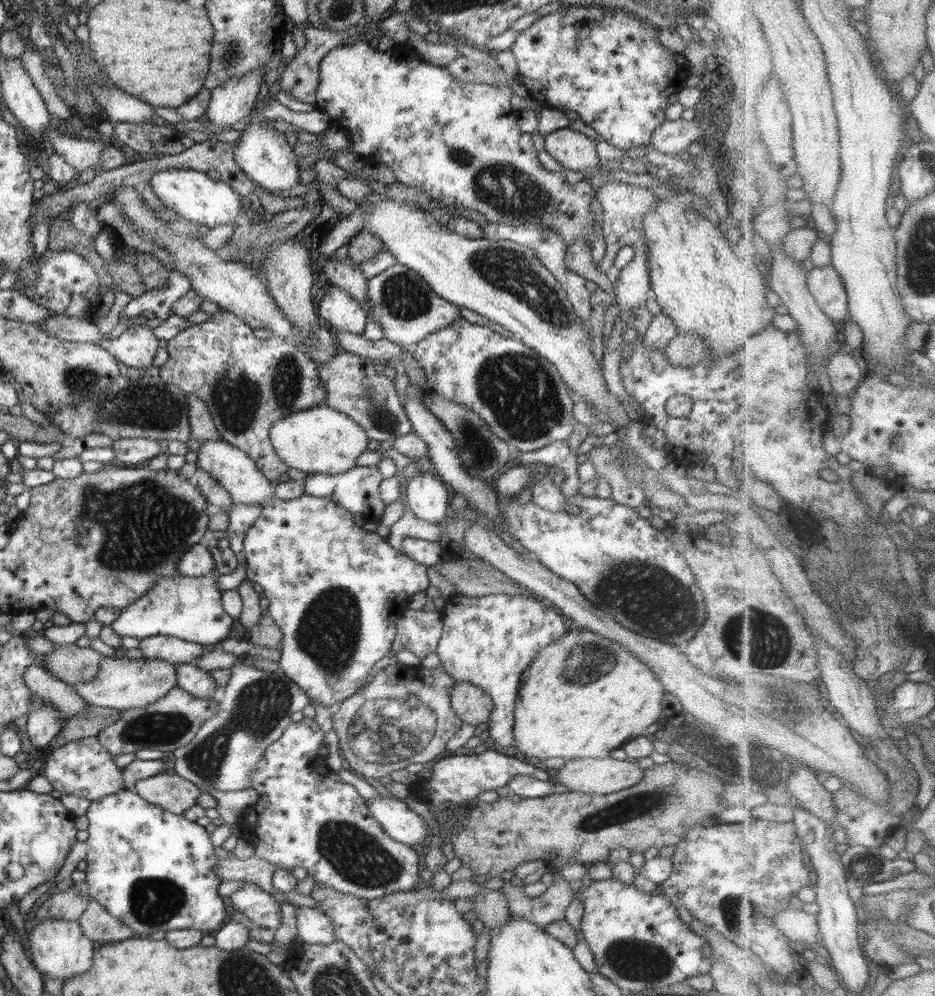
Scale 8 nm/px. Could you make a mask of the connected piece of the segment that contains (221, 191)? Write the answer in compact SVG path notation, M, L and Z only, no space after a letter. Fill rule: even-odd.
M174 168L151 176L150 186L165 206L178 216L206 225L209 229L222 225L238 226L238 214L242 210L238 194L224 182L214 182L206 173L198 170Z

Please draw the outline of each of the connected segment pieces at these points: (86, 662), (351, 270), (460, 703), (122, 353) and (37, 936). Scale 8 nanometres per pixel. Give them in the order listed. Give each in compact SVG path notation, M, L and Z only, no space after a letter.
M76 644L58 645L54 651L41 657L48 672L69 685L90 682L100 670L103 655L92 648L79 648Z
M327 258L325 264L321 266L321 270L332 285L339 286L357 298L367 314L369 313L369 304L367 303L368 279L354 262L348 258L344 261Z
M467 682L454 683L449 694L451 708L463 724L478 727L490 720L494 712L493 700L478 686Z
M140 318L130 321L127 329L116 339L104 339L99 346L113 354L122 364L142 370L152 366L158 340L153 329Z
M42 919L36 923L29 933L28 942L30 952L32 952L32 962L40 972L49 974L49 978L64 980L72 978L74 975L85 973L91 967L92 957L94 956L97 944L90 940L82 930L78 921L66 919Z

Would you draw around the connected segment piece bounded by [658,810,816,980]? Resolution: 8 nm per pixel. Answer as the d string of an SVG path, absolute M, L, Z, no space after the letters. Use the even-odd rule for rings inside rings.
M764 810L752 822L744 819L737 823L706 823L690 827L675 844L674 854L669 858L674 864L670 877L659 887L676 908L684 906L694 917L715 928L726 940L731 940L738 948L755 950L779 975L797 977L797 960L792 954L791 939L780 930L777 916L790 909L792 898L810 885L815 877L815 869L804 860L804 844L795 821L775 822Z

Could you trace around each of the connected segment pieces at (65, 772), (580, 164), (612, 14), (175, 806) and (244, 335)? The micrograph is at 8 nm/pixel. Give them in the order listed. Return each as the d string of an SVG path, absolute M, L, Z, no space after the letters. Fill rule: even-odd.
M86 737L74 742L61 743L44 764L42 774L51 782L57 795L73 794L80 798L97 801L109 794L126 789L123 785L122 768L119 768L112 755L96 737Z
M564 128L546 135L544 140L544 151L554 157L564 169L586 176L599 164L595 140L582 132Z
M562 5L558 10L548 15L542 16L540 20L536 20L529 28L526 28L517 35L514 43L509 48L514 55L518 66L517 80L528 89L530 103L533 105L538 102L546 102L548 106L560 111L576 112L584 125L594 129L598 133L599 139L610 142L612 146L620 148L620 150L632 151L634 148L649 146L652 140L654 130L666 120L665 110L668 106L668 98L672 94L677 94L680 89L688 85L692 79L692 65L680 53L672 52L660 43L658 39L660 29L648 20L640 17L632 17L626 10L616 8L603 8L596 6L578 6L578 5Z
M168 771L138 780L135 791L148 802L177 815L183 815L194 806L201 793L196 784Z
M217 310L214 314L210 315L208 320L200 322L199 324L192 323L191 325L188 325L184 330L181 330L174 338L171 338L168 341L167 351L169 357L165 364L160 366L159 378L169 384L178 386L178 389L181 389L187 395L198 395L206 402L213 423L217 428L219 438L246 452L246 454L254 460L256 466L260 469L260 472L272 481L276 480L276 478L278 479L283 472L286 472L289 466L282 462L282 459L277 455L275 448L272 446L271 440L269 439L270 427L280 417L292 414L292 412L297 410L306 410L311 406L318 406L319 404L325 403L325 391L324 387L322 387L322 383L320 383L318 364L312 357L309 357L296 345L286 342L283 338L270 335L270 337L267 337L266 339L260 339L257 338L252 331L253 328L247 322L244 322L237 314L234 314L229 310Z

